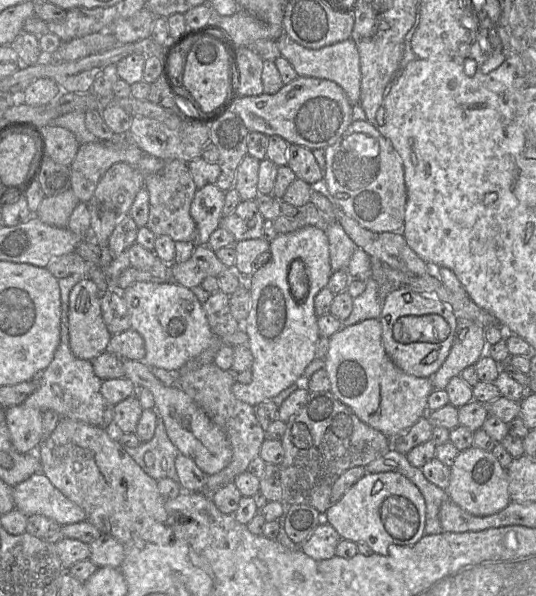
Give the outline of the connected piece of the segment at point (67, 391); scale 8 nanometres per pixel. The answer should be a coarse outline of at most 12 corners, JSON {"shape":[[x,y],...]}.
{"shape":[[78,274],[58,279],[60,342],[22,403],[103,426],[106,400],[91,361],[69,346]]}

